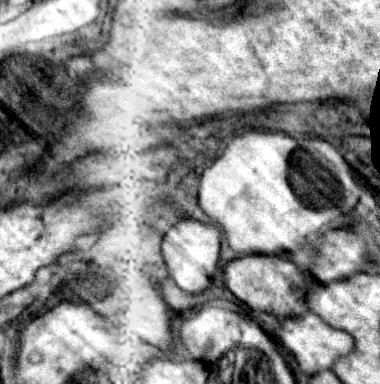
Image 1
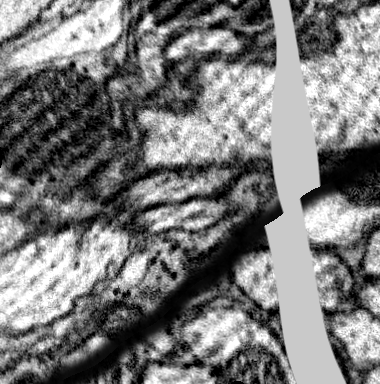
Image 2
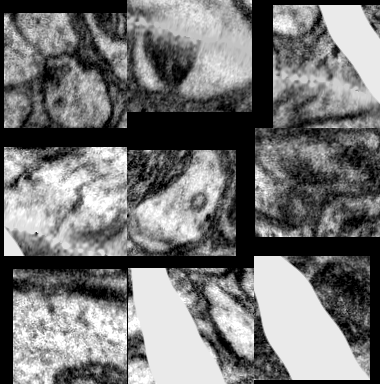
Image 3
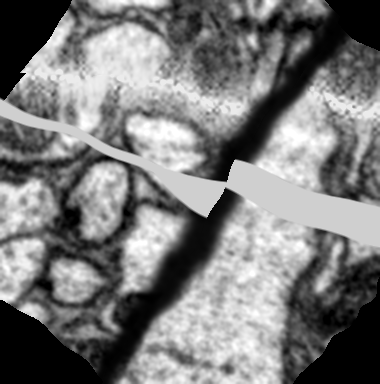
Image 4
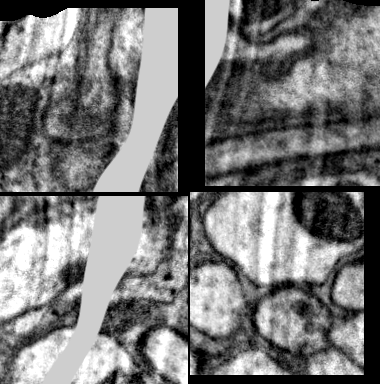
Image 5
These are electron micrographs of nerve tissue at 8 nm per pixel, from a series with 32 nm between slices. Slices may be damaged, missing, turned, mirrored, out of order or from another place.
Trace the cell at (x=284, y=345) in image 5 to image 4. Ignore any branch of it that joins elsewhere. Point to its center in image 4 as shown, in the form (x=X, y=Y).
(x=99, y=201)

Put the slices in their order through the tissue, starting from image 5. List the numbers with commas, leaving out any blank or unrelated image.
5, 3, 2, 1, 4

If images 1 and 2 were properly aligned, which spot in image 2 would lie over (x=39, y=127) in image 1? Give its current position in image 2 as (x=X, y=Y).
(x=82, y=146)

